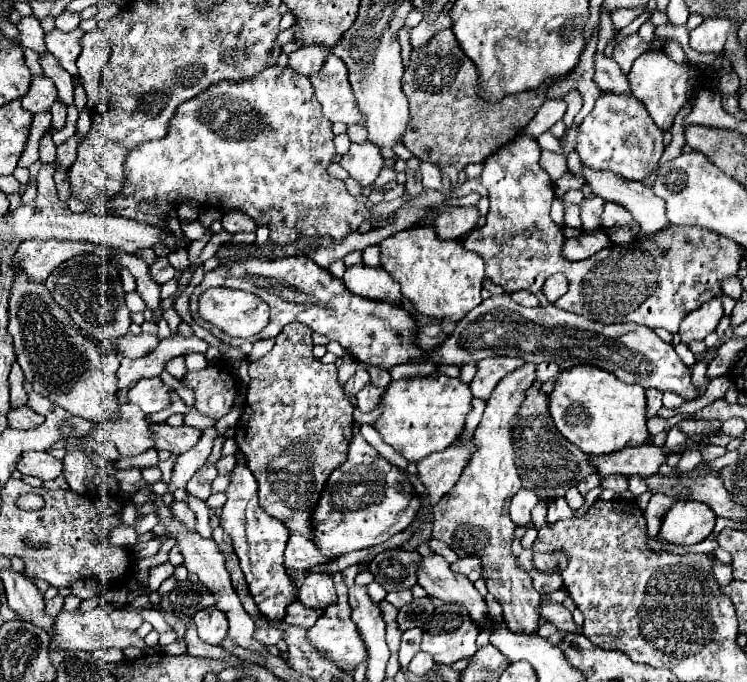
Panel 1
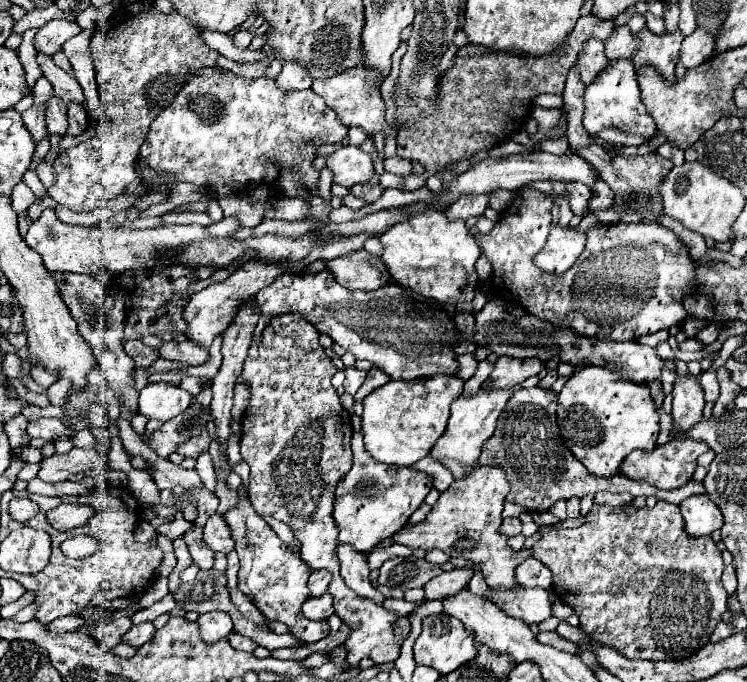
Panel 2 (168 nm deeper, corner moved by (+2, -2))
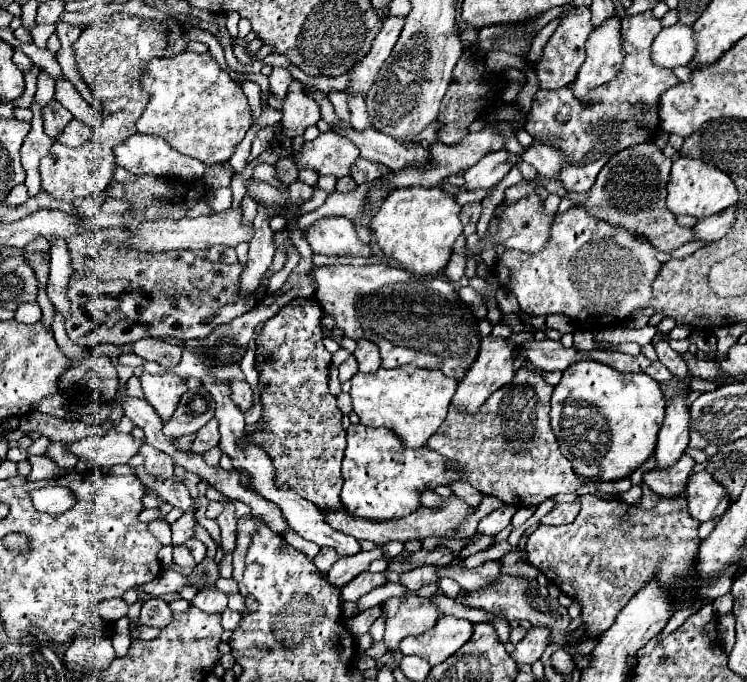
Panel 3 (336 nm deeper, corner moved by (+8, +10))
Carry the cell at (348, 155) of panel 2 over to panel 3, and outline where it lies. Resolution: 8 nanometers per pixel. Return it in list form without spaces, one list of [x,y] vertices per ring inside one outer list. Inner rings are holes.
[[[330,132],[320,134],[312,142],[304,142],[302,150],[294,154],[298,168],[312,168],[320,176],[344,178],[350,174],[350,166],[358,158],[358,148],[344,136]]]

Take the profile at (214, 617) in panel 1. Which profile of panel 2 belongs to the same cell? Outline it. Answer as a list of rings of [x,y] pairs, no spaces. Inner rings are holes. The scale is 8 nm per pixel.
[[[224,612],[200,614],[196,624],[200,628],[200,640],[204,640],[208,644],[226,638],[232,632],[232,628],[234,628],[232,618],[228,614],[224,614]]]

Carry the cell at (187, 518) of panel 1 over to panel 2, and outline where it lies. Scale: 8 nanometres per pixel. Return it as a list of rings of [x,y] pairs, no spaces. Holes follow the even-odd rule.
[[[192,524],[192,528],[182,538],[188,544],[188,550],[190,550],[190,556],[192,556],[194,564],[200,566],[200,568],[212,568],[214,552],[208,548],[202,534],[204,534],[204,528],[198,526],[198,524]]]

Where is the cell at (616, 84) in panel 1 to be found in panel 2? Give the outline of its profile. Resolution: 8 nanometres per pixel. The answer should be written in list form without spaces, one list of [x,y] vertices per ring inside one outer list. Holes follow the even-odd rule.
[[[590,38],[584,44],[584,52],[582,52],[582,60],[578,62],[578,70],[582,76],[582,82],[588,84],[590,80],[594,80],[600,72],[604,72],[604,68],[608,68],[610,60],[604,56],[604,44],[600,40]]]

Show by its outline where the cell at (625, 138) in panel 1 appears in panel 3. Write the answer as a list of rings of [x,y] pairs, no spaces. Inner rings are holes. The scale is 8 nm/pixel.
[[[612,16],[594,28],[586,40],[586,60],[578,70],[576,82],[572,84],[574,94],[582,98],[592,88],[610,82],[622,66],[620,48],[620,18]]]

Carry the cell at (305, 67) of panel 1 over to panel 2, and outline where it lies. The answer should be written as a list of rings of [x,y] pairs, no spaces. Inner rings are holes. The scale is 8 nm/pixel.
[[[288,62],[284,64],[280,78],[276,78],[276,84],[282,90],[306,90],[312,84],[312,76],[308,76],[308,70],[302,64]]]

